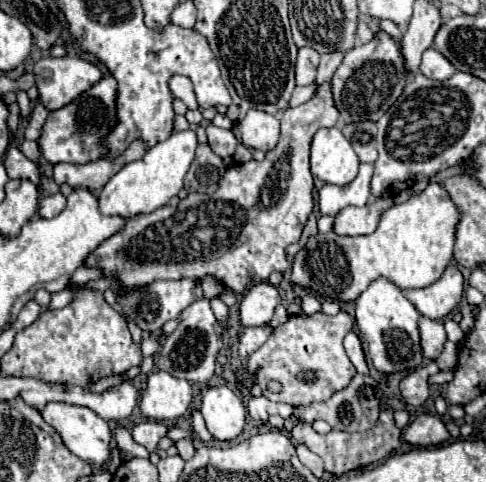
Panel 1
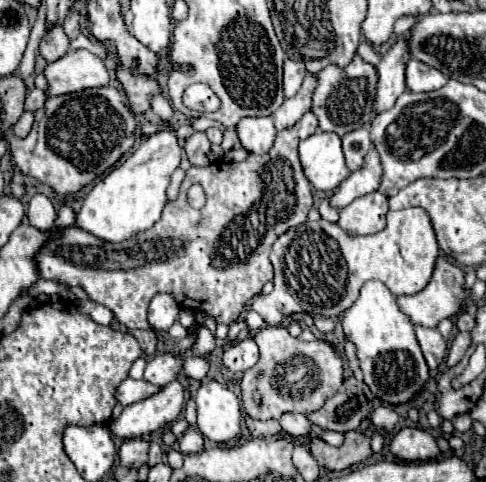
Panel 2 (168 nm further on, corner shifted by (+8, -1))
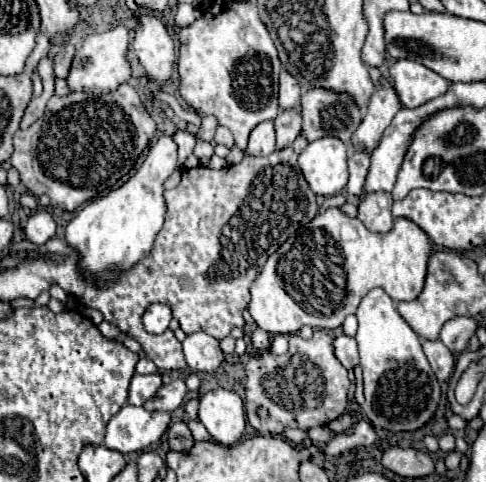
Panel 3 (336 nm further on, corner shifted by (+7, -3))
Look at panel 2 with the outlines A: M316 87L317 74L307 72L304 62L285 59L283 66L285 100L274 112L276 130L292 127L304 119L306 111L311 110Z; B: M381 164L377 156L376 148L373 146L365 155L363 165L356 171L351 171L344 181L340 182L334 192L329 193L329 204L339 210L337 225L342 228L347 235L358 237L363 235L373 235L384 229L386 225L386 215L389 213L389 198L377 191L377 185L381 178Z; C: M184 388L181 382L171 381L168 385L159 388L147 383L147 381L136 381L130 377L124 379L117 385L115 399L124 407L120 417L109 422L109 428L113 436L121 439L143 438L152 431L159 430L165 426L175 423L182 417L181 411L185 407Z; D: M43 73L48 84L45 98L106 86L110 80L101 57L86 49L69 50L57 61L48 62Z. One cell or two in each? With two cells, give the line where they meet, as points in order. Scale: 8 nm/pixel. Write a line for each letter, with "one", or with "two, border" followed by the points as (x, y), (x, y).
A: two, border (306, 71), (300, 88), (292, 96), (285, 98)
B: two, border (376, 190), (359, 196), (339, 210)
C: two, border (159, 390), (141, 400), (124, 407)
D: one

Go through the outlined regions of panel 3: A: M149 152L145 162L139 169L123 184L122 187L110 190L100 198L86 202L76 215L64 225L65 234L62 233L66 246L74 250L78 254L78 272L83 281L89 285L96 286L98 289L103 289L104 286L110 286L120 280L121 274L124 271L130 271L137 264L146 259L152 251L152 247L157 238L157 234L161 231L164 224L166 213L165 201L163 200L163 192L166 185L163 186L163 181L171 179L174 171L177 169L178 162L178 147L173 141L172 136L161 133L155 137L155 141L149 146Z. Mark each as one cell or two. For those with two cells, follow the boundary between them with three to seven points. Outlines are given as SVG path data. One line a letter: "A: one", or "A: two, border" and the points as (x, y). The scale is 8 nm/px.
A: one

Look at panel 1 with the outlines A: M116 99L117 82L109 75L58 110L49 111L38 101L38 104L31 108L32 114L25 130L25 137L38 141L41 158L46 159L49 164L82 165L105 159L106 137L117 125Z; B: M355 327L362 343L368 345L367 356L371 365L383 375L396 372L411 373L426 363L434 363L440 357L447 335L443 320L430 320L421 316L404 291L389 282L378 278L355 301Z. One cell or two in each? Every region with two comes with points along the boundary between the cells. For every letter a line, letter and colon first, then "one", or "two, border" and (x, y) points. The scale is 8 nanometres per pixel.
A: two, border (49, 111), (41, 126), (38, 140)
B: two, border (420, 315), (417, 320), (417, 326), (420, 347), (426, 361)

